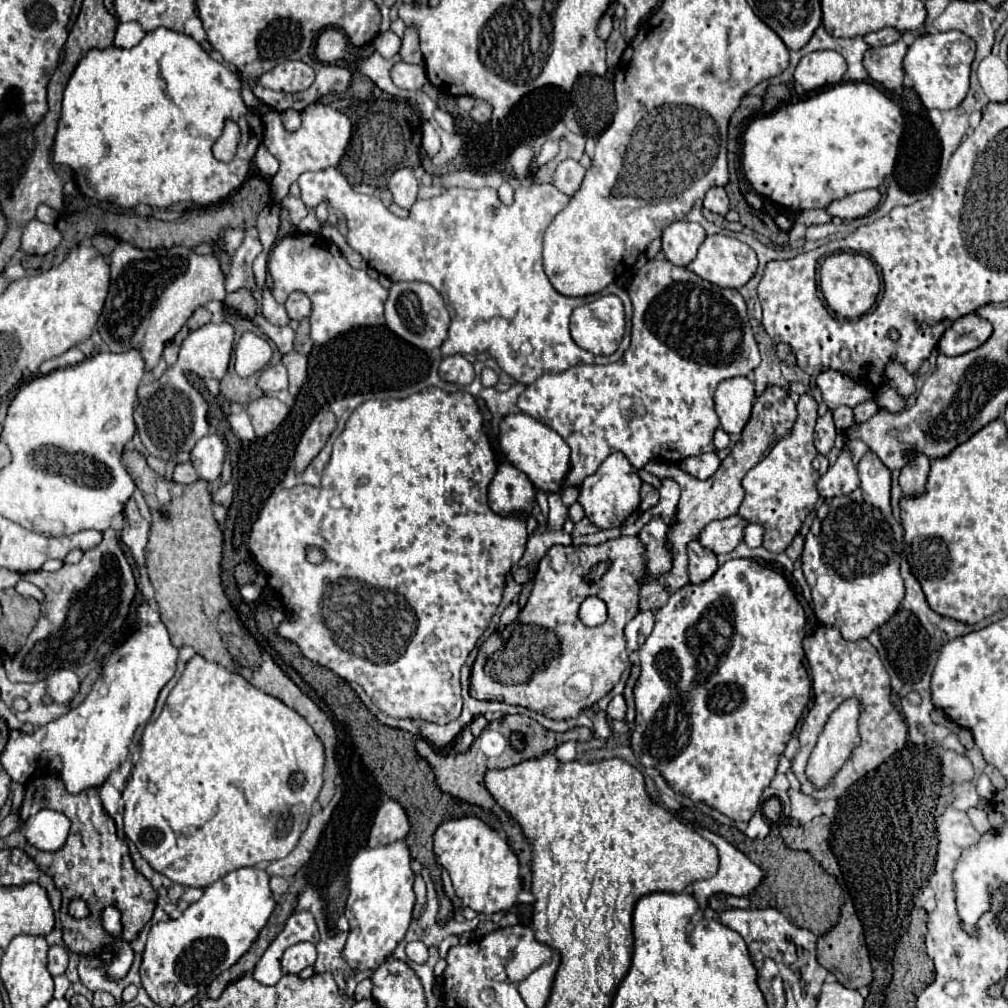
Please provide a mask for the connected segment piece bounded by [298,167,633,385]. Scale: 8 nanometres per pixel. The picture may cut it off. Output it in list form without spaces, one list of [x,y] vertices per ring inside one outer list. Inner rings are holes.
[[[334,167],[306,171],[298,177],[298,185],[300,199],[308,207],[328,201],[344,213],[348,223],[346,241],[370,267],[394,283],[422,281],[442,295],[452,319],[448,337],[440,349],[444,357],[488,351],[510,377],[530,385],[544,373],[560,373],[584,363],[614,363],[630,346],[633,307],[624,289],[610,283],[594,297],[564,297],[552,287],[542,269],[542,235],[570,201],[554,185],[520,187],[510,207],[500,203],[494,189],[472,191],[452,187],[438,197],[418,199],[406,219],[390,213],[378,197],[354,193]],[[610,293],[622,299],[625,334],[614,355],[600,357],[580,349],[572,341],[568,319],[576,307]],[[524,343],[530,343],[530,353],[522,351]]]

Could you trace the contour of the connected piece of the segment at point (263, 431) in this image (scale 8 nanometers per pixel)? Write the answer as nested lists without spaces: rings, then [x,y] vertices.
[[[260,397],[248,405],[248,415],[252,419],[258,437],[270,435],[288,415],[288,407],[276,397]]]

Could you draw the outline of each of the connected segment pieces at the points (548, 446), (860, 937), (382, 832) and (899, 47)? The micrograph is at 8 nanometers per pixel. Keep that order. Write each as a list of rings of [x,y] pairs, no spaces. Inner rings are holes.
[[[512,413],[512,415],[504,415],[500,421],[498,443],[508,463],[524,471],[540,491],[544,493],[560,491],[560,483],[570,467],[570,447],[554,429],[546,427],[544,423],[536,421],[526,413]]]
[[[846,893],[846,901],[842,907],[842,917],[840,917],[838,925],[832,931],[828,931],[824,937],[818,939],[818,963],[824,969],[828,969],[830,973],[834,973],[838,983],[842,983],[848,989],[860,989],[860,987],[868,987],[872,983],[872,967],[870,967],[868,947],[864,943],[864,931],[862,931],[860,919],[856,915],[850,893]]]
[[[384,799],[380,809],[376,811],[374,825],[368,837],[368,847],[380,847],[404,839],[408,831],[410,831],[410,823],[404,807],[394,799]]]
[[[900,39],[886,47],[872,47],[864,55],[864,69],[870,79],[884,85],[886,89],[900,89],[904,79],[902,59],[906,55],[906,43]]]

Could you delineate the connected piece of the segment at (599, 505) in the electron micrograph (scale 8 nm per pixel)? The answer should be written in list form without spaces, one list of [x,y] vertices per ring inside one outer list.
[[[612,453],[610,457],[606,457],[600,469],[594,475],[588,475],[578,487],[578,503],[584,507],[588,521],[598,529],[618,529],[640,507],[640,487],[642,481],[638,477],[638,471],[630,465],[626,455]]]

